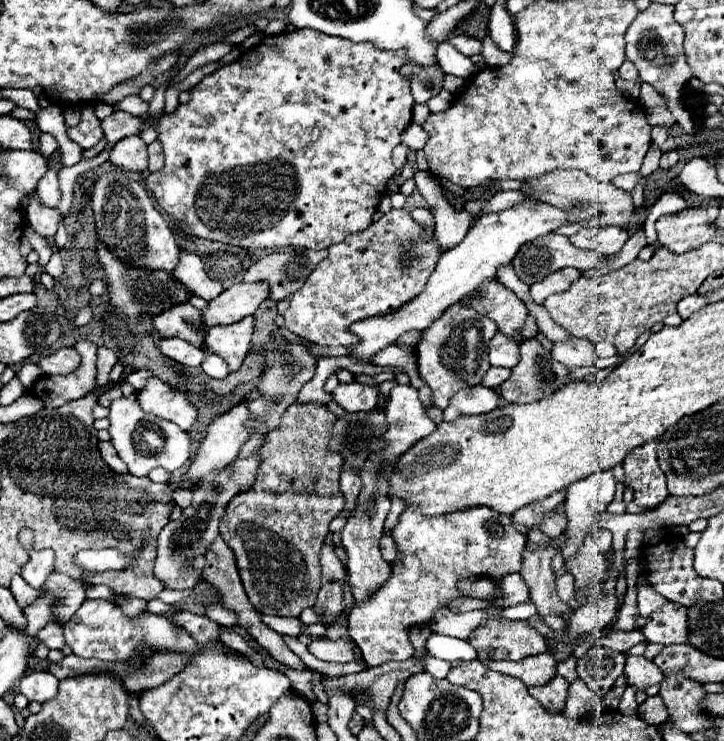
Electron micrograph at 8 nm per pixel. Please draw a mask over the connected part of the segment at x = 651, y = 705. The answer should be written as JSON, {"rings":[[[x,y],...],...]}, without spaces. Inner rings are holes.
{"rings":[[[659,695],[648,697],[639,706],[639,715],[649,725],[660,725],[667,720],[668,713],[662,698]]]}

